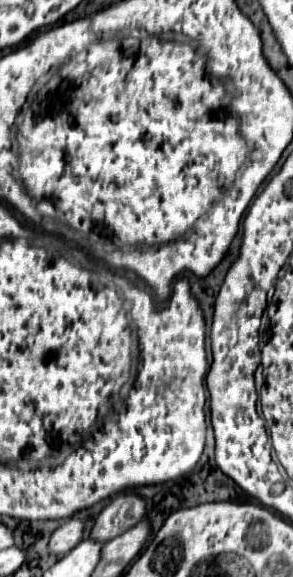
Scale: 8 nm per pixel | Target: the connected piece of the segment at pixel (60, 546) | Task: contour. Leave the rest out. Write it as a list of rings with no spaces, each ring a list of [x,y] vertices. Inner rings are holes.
[[[67,519],[59,529],[55,529],[55,533],[51,535],[49,541],[49,553],[51,555],[67,555],[71,549],[77,547],[77,543],[81,541],[83,535],[83,523],[79,519]]]

